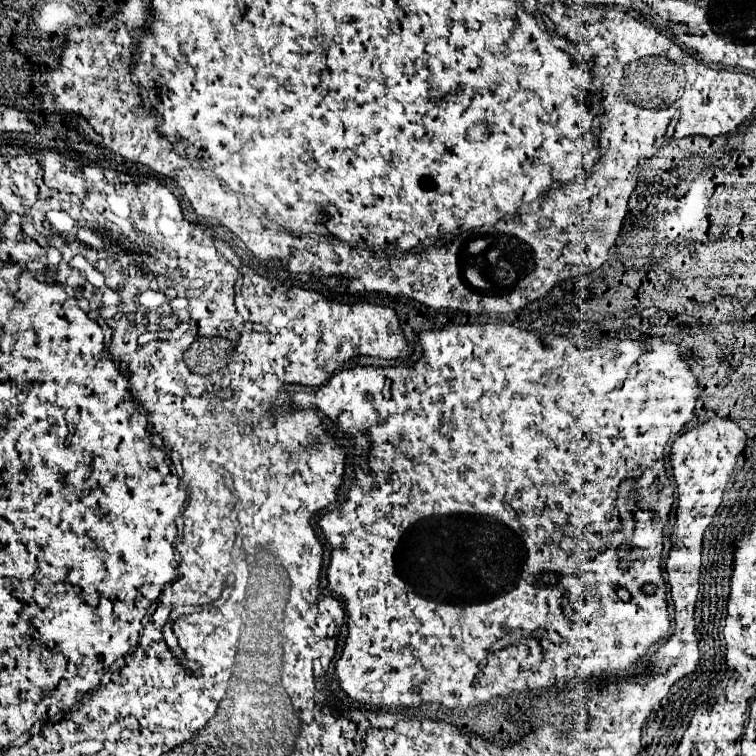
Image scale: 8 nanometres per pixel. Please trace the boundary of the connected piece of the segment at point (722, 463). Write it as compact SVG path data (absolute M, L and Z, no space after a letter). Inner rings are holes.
M712 417L708 421L704 421L700 427L684 433L682 437L678 437L672 445L672 455L670 455L670 463L672 463L672 473L676 477L678 483L678 509L676 509L676 525L673 530L680 527L680 537L704 537L706 529L710 527L720 503L722 503L722 493L730 481L730 475L736 467L738 457L742 455L746 447L746 433L730 419L722 419L722 417Z

